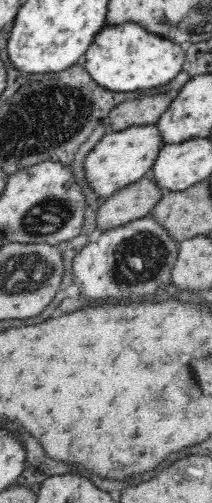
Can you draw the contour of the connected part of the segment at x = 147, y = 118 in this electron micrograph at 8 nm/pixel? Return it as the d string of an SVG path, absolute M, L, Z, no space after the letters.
M167 93L144 95L134 101L124 101L112 109L108 123L111 131L117 132L134 125L155 125L159 117L170 107L172 98Z

